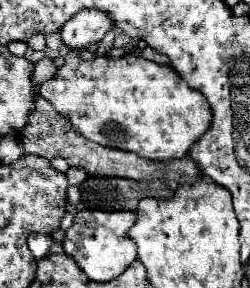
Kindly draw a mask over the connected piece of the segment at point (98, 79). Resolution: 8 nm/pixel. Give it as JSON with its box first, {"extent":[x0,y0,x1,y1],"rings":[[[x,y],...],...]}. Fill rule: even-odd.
{"extent":[39,52,211,162],"rings":[[[69,52],[65,66],[59,68],[51,80],[39,84],[39,94],[47,102],[51,102],[59,114],[67,116],[71,126],[81,136],[107,148],[135,152],[149,160],[165,162],[177,156],[185,156],[193,142],[196,142],[211,124],[211,108],[201,92],[189,88],[187,82],[171,66],[161,66],[133,54],[121,58],[95,56],[93,60],[83,60],[79,52]]]}

